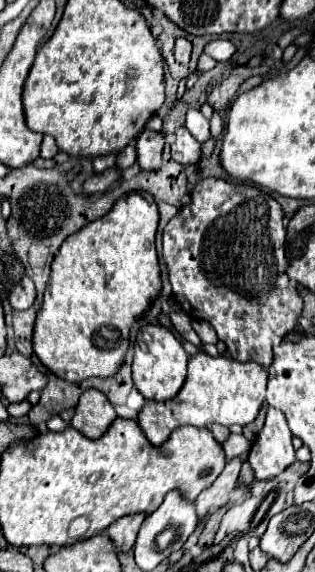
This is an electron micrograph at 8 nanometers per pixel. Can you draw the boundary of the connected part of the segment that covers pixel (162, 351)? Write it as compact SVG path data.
M142 325L138 335L136 335L136 343L134 343L134 363L132 363L132 379L136 389L146 397L146 399L156 399L156 401L164 401L164 399L172 399L184 379L186 379L186 363L188 363L188 355L182 347L182 343L172 335L170 329L162 327L162 325Z

